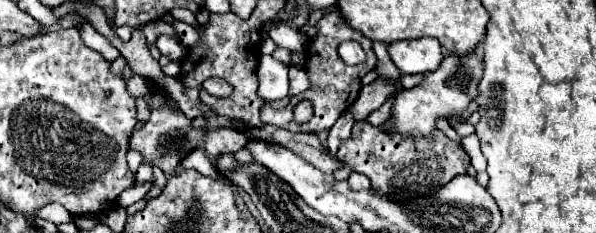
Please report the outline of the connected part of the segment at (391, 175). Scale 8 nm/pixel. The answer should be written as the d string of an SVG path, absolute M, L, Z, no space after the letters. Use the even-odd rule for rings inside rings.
M392 119L378 127L366 121L354 123L352 135L346 141L342 141L338 149L338 159L342 159L346 167L364 173L372 181L372 191L388 195L396 201L408 201L416 195L436 191L456 175L466 173L470 157L458 147L456 141L448 139L440 130L435 130L428 137L414 134L406 139L406 135L400 135L392 129Z

